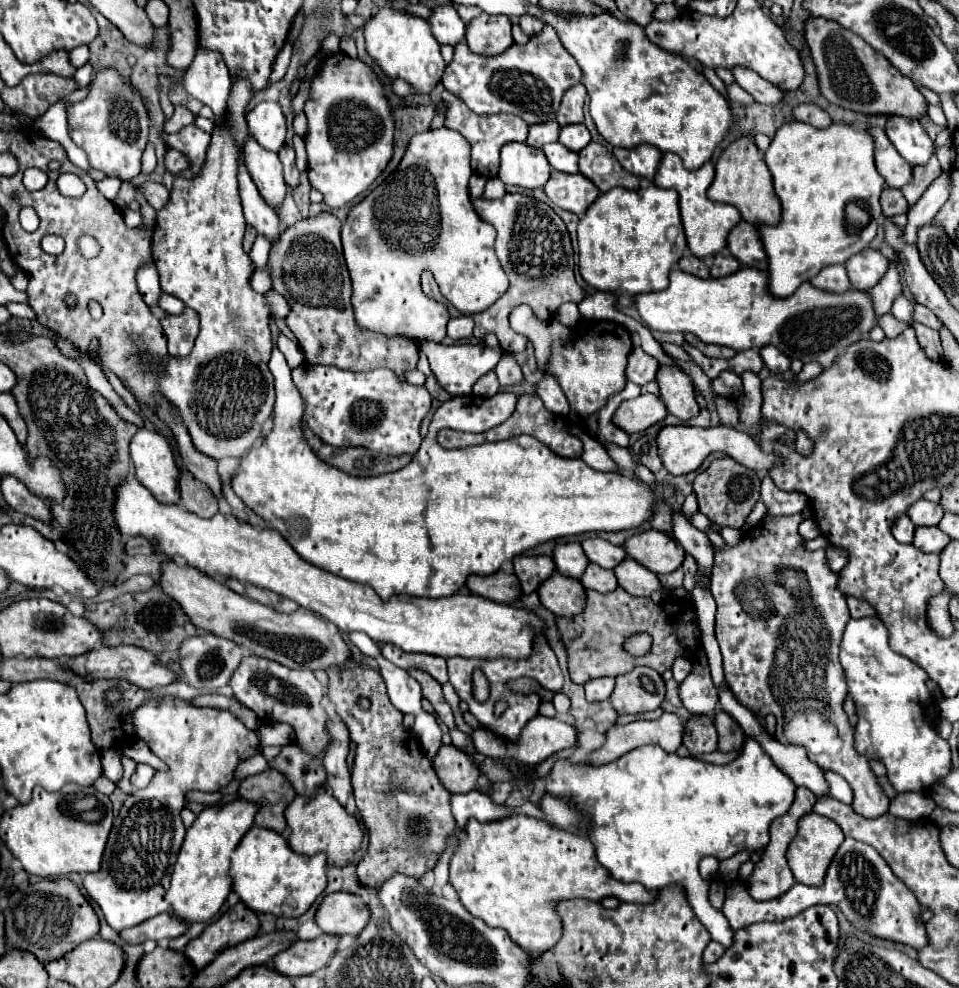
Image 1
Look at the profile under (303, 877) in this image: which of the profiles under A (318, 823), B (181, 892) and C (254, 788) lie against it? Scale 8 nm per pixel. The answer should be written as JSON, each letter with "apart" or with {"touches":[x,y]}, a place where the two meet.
{"A":{"touches":[306,854]},"B":{"touches":[231,856]},"C":{"touches":[267,828]}}

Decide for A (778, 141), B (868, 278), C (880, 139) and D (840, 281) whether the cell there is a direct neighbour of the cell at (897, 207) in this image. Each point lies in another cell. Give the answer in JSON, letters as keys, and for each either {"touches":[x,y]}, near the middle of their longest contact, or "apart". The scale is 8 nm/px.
{"A":{"touches":[880,203]},"B":"apart","C":{"touches":[892,187]},"D":"apart"}

